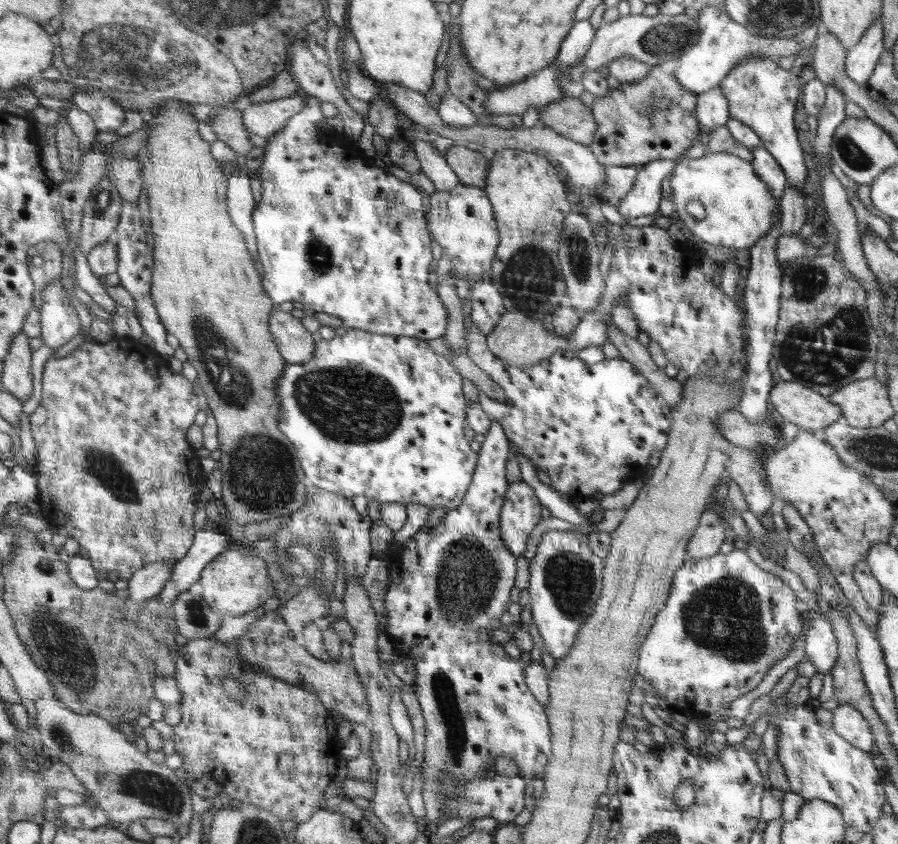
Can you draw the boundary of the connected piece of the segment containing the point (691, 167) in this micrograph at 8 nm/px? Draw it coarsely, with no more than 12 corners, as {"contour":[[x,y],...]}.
{"contour":[[707,151],[670,176],[674,216],[746,251],[781,224],[752,162]]}

